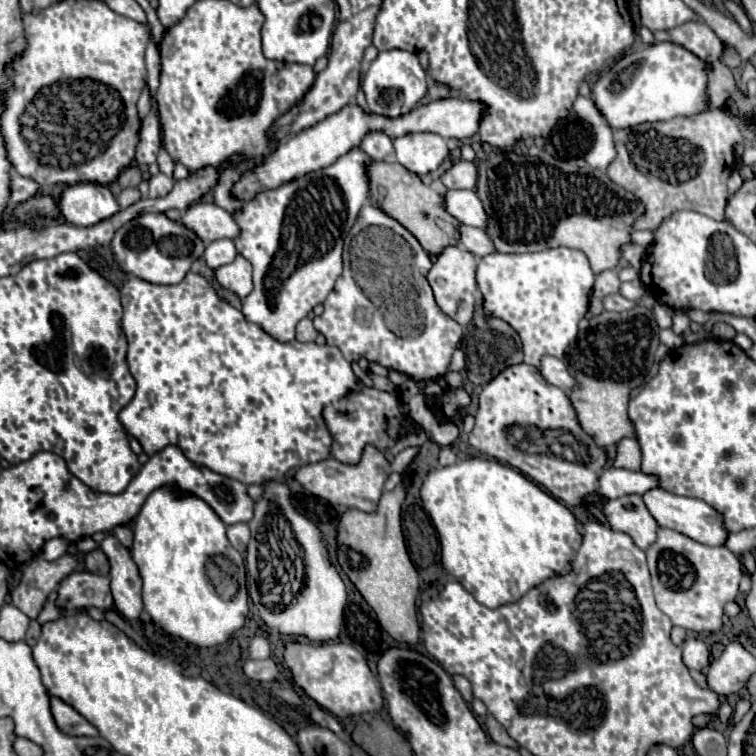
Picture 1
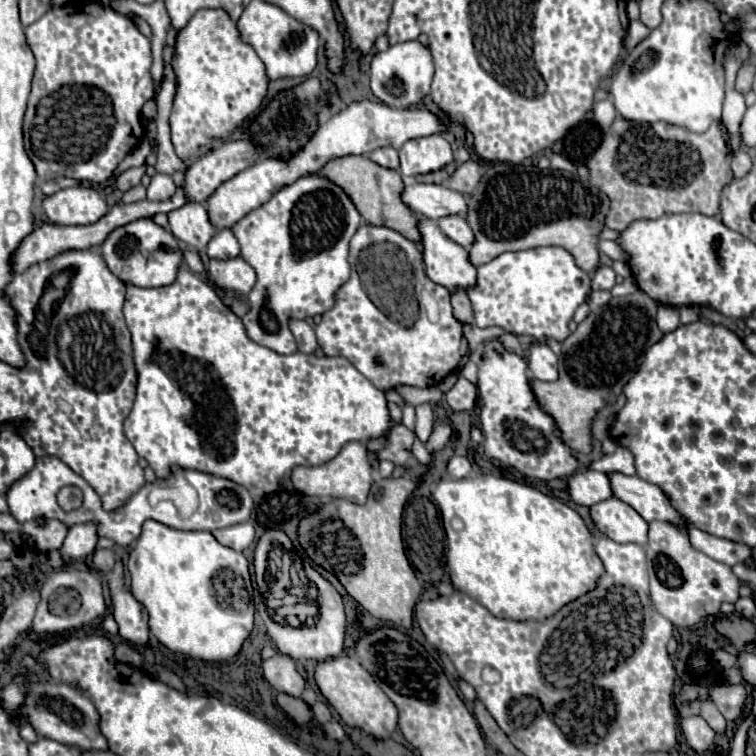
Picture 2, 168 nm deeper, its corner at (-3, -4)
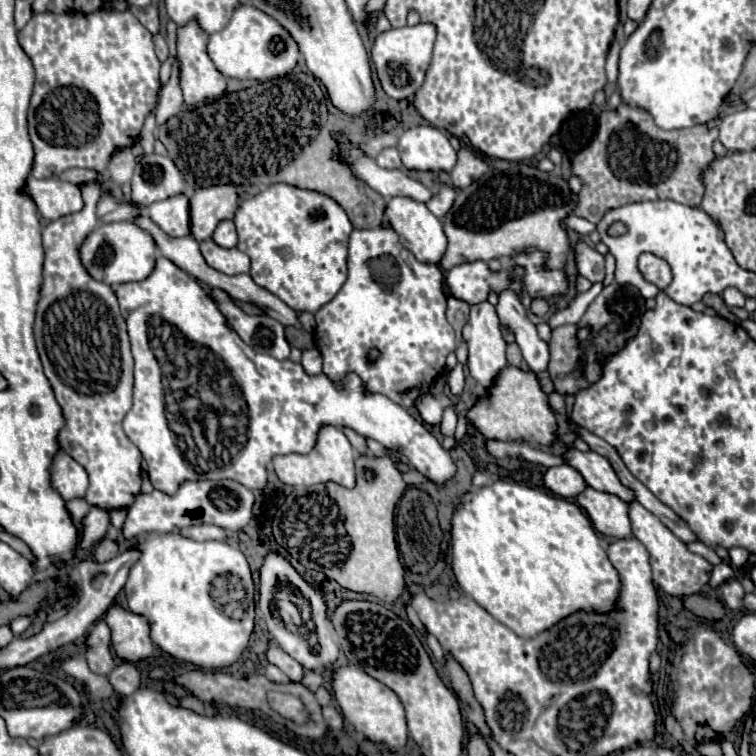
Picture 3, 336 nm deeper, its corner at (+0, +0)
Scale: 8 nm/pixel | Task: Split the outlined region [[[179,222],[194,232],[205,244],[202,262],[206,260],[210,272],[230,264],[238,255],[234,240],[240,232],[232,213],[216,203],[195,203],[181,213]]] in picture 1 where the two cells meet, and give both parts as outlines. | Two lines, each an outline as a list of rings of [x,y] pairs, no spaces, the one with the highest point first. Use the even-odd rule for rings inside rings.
[[[195,203],[181,213],[179,222],[207,245],[220,239],[234,241],[240,232],[232,213],[216,203]]]
[[[220,239],[205,245],[202,262],[206,260],[210,272],[224,264],[230,264],[238,255],[232,239]]]

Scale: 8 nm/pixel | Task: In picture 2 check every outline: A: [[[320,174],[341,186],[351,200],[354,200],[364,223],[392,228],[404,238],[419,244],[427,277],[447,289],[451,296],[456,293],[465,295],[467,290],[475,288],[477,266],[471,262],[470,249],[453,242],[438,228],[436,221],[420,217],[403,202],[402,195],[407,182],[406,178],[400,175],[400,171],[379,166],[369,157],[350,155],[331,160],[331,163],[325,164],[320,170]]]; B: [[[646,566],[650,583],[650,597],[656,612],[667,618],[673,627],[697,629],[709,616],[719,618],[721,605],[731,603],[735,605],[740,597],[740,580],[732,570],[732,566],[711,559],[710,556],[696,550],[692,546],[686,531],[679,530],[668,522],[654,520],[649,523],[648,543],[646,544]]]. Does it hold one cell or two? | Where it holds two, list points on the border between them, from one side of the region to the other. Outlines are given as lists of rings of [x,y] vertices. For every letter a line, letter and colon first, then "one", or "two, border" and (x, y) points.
A: two, border (420, 217), (418, 222), (418, 229), (422, 238), (420, 244)
B: one

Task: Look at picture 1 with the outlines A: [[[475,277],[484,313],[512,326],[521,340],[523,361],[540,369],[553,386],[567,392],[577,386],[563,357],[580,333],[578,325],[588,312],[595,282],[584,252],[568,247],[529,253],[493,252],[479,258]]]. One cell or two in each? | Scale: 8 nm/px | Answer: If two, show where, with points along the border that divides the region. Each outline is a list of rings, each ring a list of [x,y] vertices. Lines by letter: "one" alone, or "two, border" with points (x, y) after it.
A: two, border (562, 359), (546, 354), (540, 359), (540, 368)

